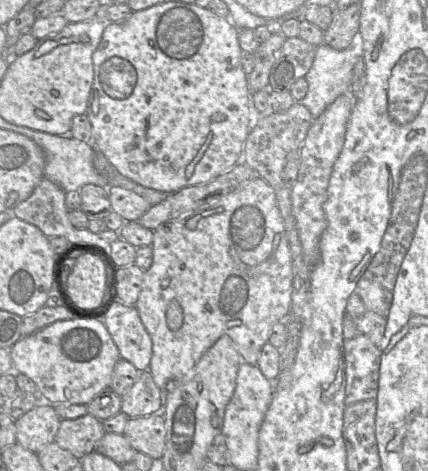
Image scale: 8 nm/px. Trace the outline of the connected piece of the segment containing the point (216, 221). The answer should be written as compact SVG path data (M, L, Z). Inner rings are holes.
M259 176L244 182L229 193L193 211L187 212L160 225L153 230L151 247L153 249L153 262L150 268L144 272L141 291L135 307L152 340L152 357L148 371L163 393L165 406L167 388L171 386L171 384L174 384L175 381L185 380L187 376L192 375L201 357L222 335L228 335L233 340L241 355L242 361L251 365L257 365L261 349L263 345L268 342L273 325L278 321L285 321L290 312L293 277L292 258L275 191ZM173 300L176 300L180 304L184 312L183 324L176 331L170 330L166 322L167 307Z

